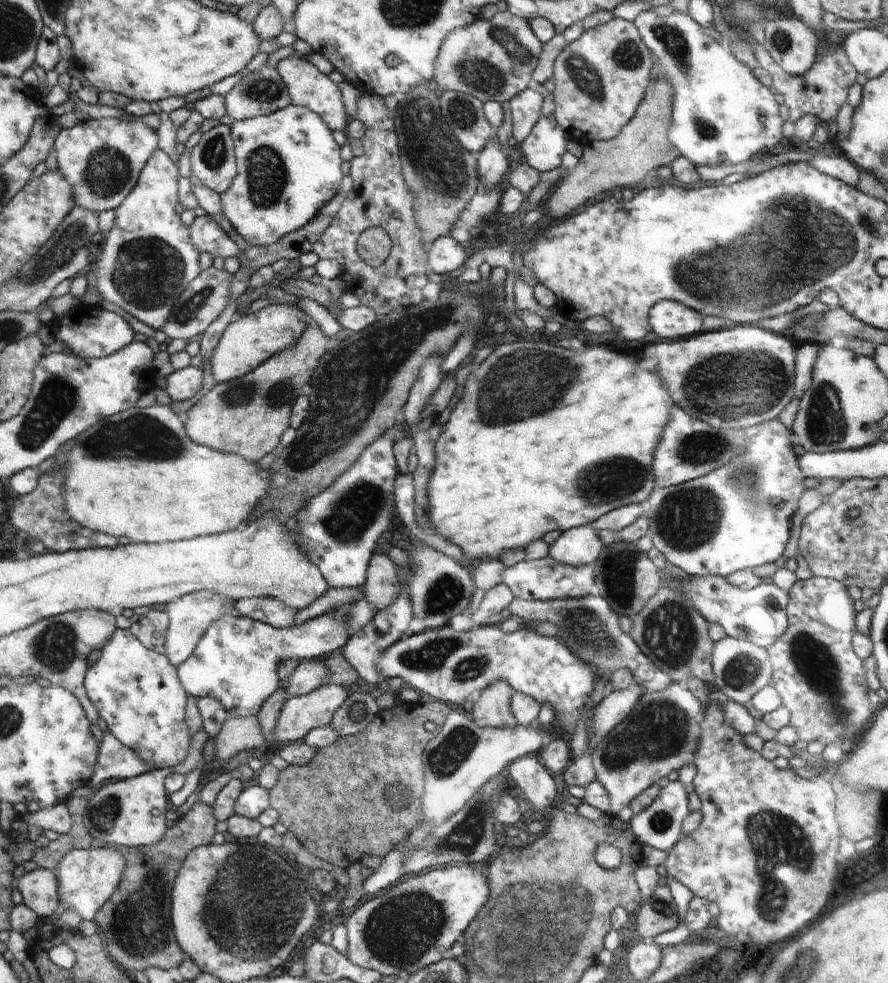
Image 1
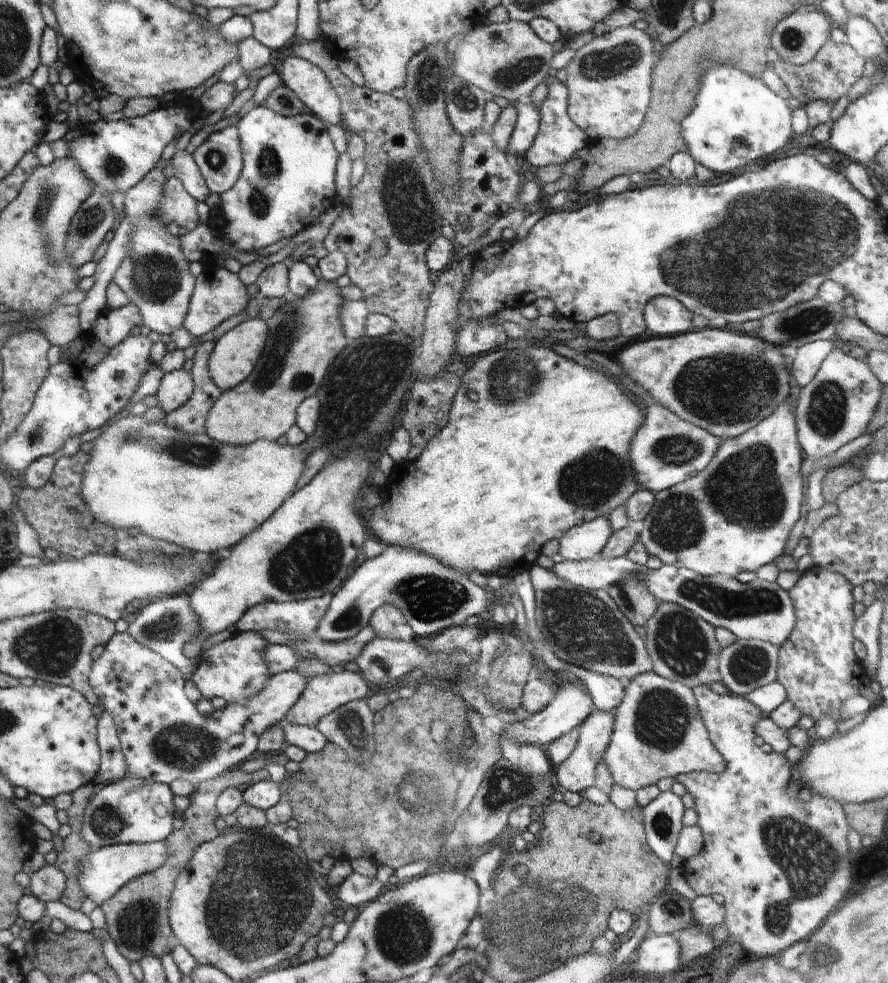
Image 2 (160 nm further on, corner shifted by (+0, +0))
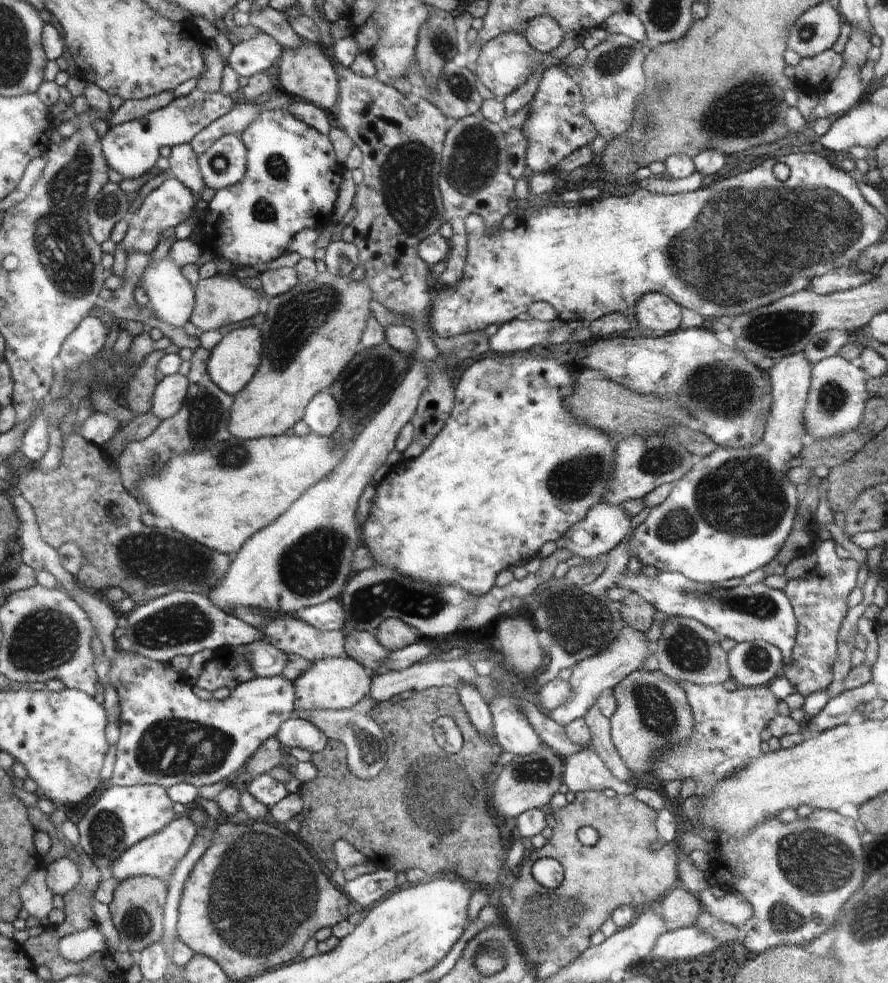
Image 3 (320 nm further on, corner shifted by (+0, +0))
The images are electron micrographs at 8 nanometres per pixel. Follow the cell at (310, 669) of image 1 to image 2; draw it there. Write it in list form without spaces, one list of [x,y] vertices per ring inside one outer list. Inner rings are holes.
[[[127,632],[116,633],[114,638],[105,644],[104,651],[91,668],[90,683],[92,684],[93,691],[100,699],[101,706],[104,710],[111,712],[112,718],[114,719],[117,728],[117,735],[126,763],[125,776],[128,779],[147,780],[167,785],[172,783],[175,779],[184,779],[196,786],[204,781],[218,778],[222,775],[222,770],[230,771],[234,769],[234,766],[242,764],[248,756],[252,756],[252,754],[256,752],[256,746],[258,746],[259,738],[266,732],[266,730],[275,724],[282,723],[284,721],[286,722],[288,712],[290,712],[291,708],[295,706],[295,703],[298,702],[300,695],[303,694],[304,690],[306,690],[308,680],[307,677],[302,676],[302,673],[299,673],[296,670],[284,671],[271,675],[270,679],[267,680],[266,687],[259,690],[259,693],[247,696],[247,699],[244,699],[243,701],[228,703],[225,708],[215,710],[212,714],[210,714],[210,716],[206,717],[202,716],[202,714],[196,710],[196,706],[194,706],[194,704],[186,698],[186,694],[184,694],[184,683],[186,680],[185,678],[182,678],[182,676],[180,676],[180,678],[176,678],[176,674],[180,674],[180,672],[176,670],[175,665],[170,664],[167,660],[164,660],[164,657],[160,656],[160,653],[155,653],[152,649],[141,645],[139,641],[134,640]]]

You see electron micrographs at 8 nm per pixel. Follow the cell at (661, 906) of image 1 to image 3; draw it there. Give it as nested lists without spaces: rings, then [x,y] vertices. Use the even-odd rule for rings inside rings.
[[[683,885],[672,889],[672,892],[660,901],[659,906],[668,930],[672,931],[694,925],[704,911],[698,896],[690,893]]]

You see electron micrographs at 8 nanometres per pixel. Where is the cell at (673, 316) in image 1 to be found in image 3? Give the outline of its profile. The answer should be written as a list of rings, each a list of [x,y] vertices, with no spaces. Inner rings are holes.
[[[645,292],[636,301],[635,319],[642,330],[671,334],[682,330],[682,307],[663,293]]]

